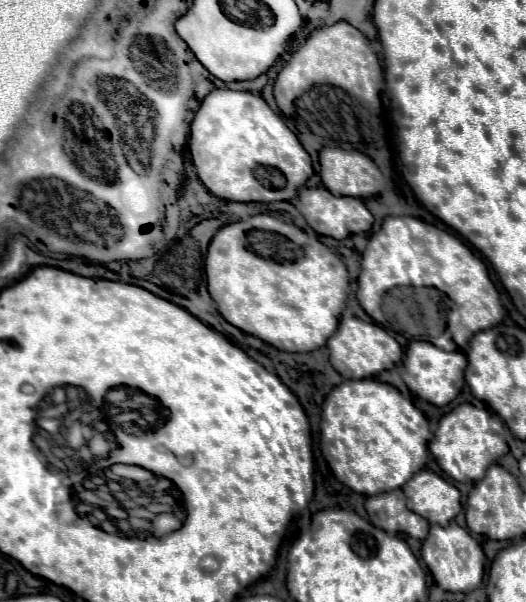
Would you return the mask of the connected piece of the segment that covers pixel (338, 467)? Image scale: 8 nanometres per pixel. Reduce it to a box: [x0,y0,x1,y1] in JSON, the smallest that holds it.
[310,375,432,495]

